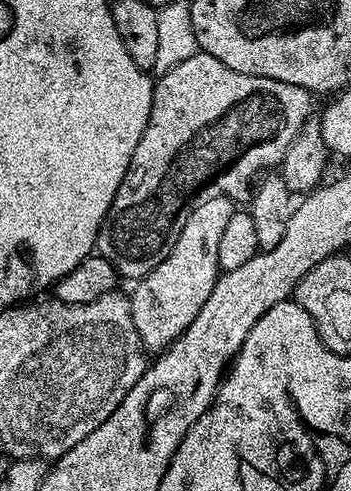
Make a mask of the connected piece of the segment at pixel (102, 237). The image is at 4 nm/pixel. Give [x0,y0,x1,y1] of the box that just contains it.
[96,50,314,281]

